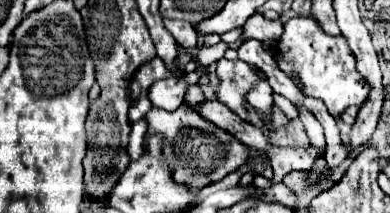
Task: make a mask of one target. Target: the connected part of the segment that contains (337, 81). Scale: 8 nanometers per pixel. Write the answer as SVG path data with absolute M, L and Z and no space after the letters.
M292 17L284 23L284 33L274 47L276 65L300 81L304 93L322 99L332 117L340 117L350 105L362 105L368 95L364 77L356 71L356 61L344 37L326 37L312 17Z

